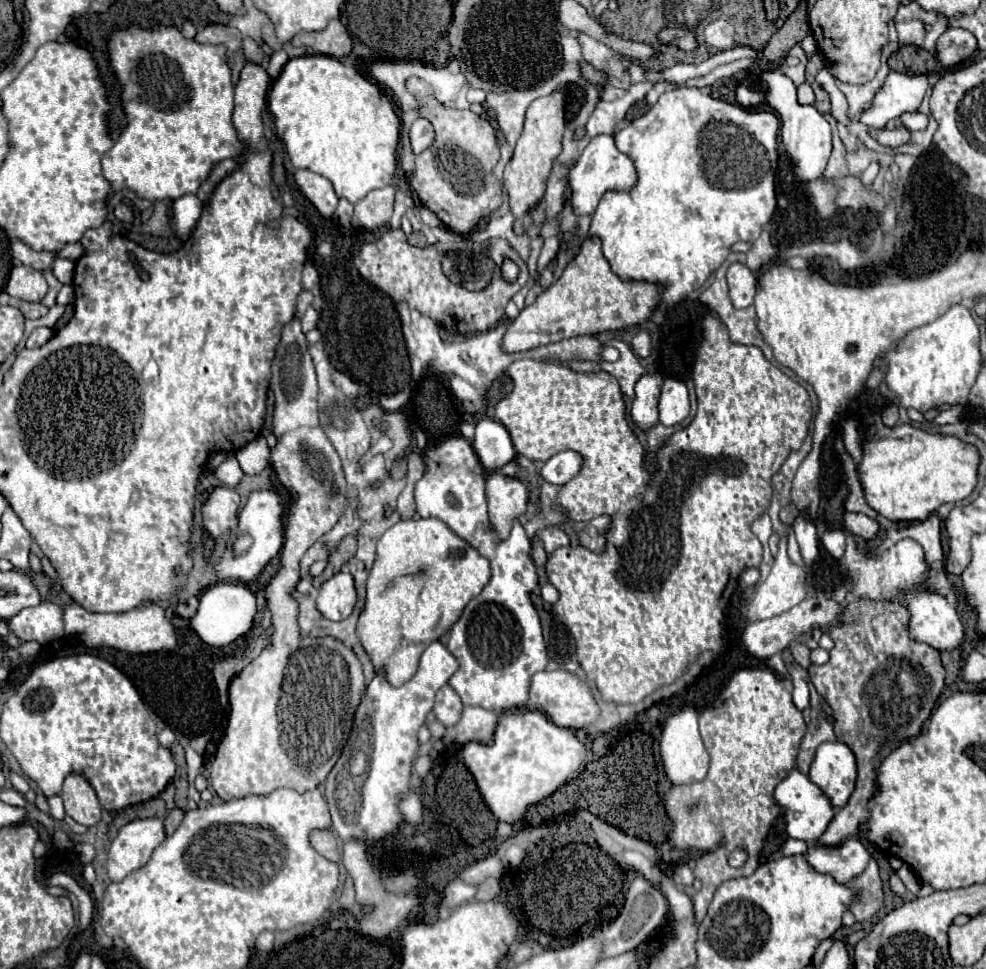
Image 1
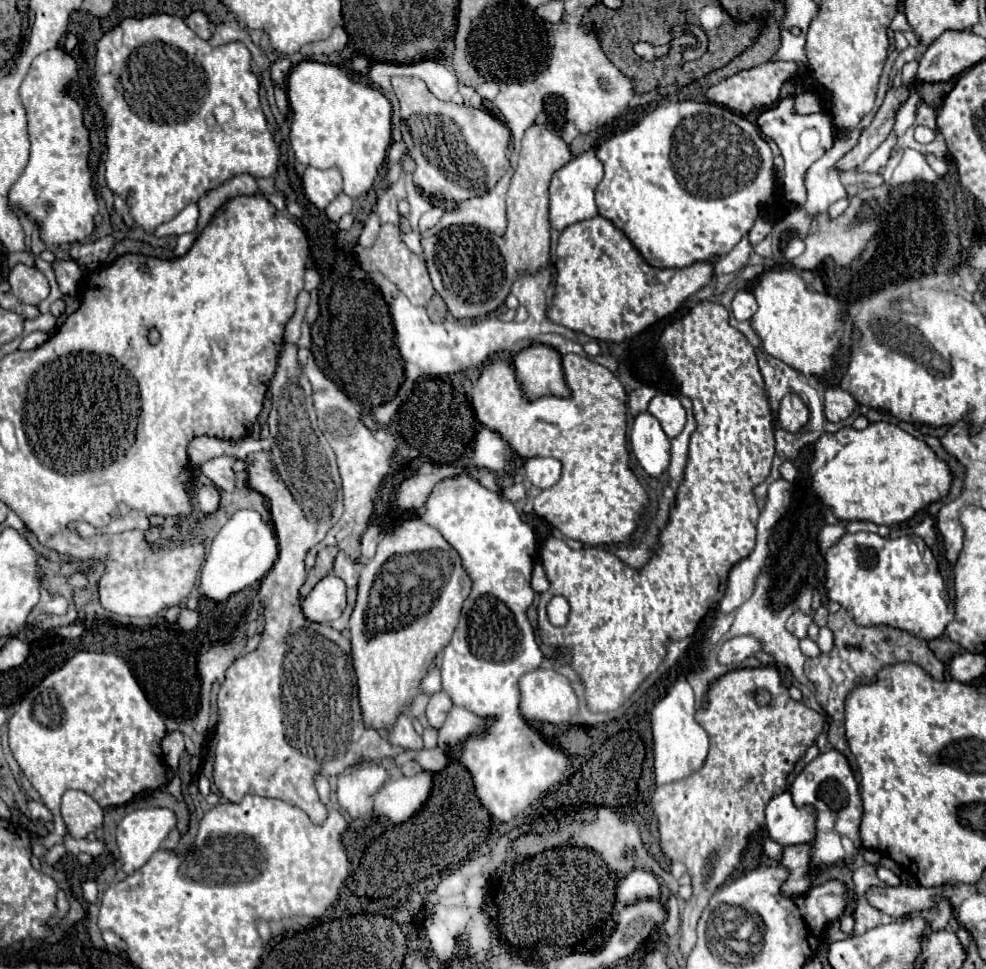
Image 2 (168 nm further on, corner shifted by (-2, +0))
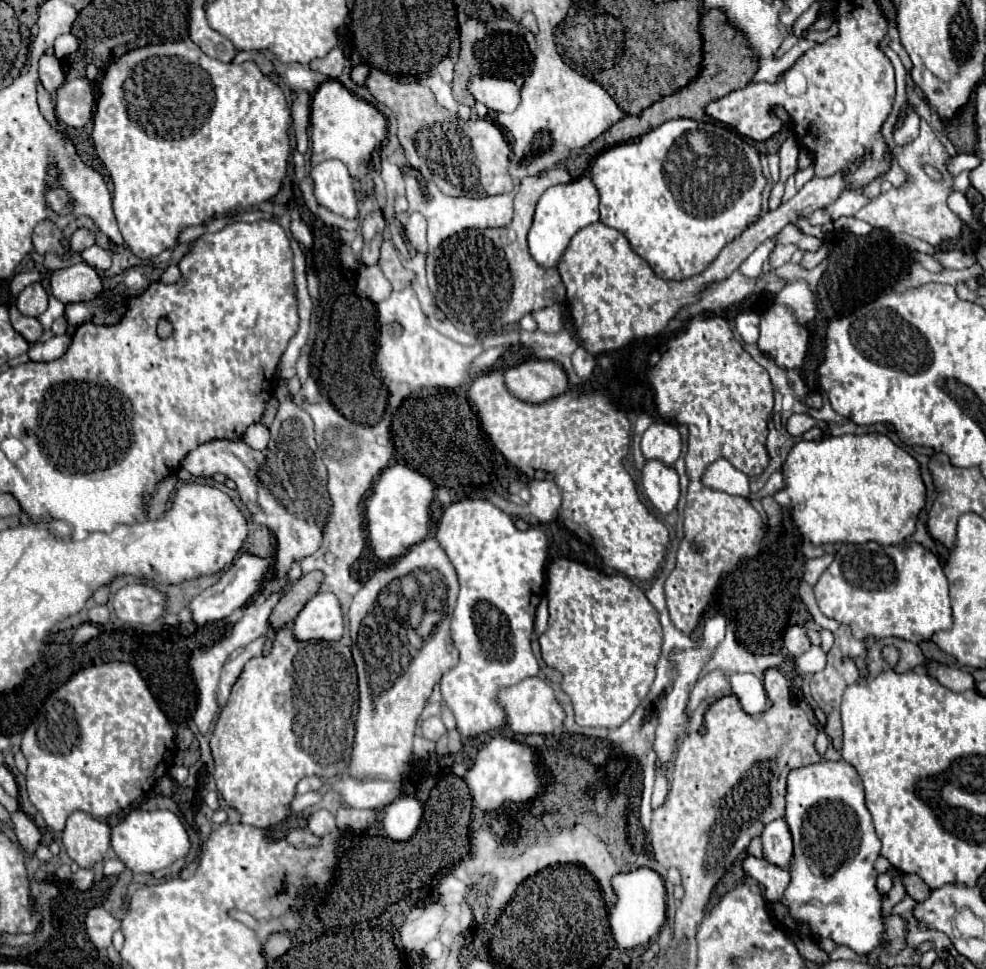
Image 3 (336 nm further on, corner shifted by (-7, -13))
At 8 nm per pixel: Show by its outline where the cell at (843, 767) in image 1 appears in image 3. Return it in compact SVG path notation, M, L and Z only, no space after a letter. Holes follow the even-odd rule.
M840 759L840 761L820 761L816 765L806 765L806 767L790 771L790 775L788 775L788 793L786 793L786 823L788 823L792 839L794 839L794 859L792 859L792 867L790 867L792 881L786 889L786 893L784 893L784 901L788 905L790 915L794 919L806 921L814 933L820 933L820 937L830 937L838 945L852 947L856 953L870 953L882 939L886 939L886 949L890 953L896 953L896 951L904 949L904 919L894 917L894 915L890 915L888 919L882 917L882 895L876 889L876 871L874 871L874 861L880 855L880 839L874 833L872 817L870 817L870 813L864 805L864 787L862 787L862 781L860 781L856 769L850 763Z

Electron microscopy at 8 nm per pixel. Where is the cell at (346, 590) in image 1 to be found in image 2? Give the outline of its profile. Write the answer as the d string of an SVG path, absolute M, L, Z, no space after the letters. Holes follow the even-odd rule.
M325 576L317 586L301 600L301 612L311 622L331 622L345 610L345 582L335 576Z

